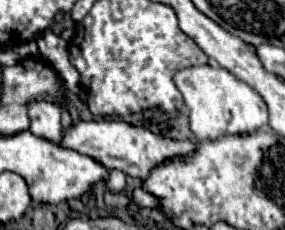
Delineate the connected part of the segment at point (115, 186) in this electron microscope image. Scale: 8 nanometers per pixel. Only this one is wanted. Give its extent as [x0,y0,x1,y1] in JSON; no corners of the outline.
[107,172,125,192]

